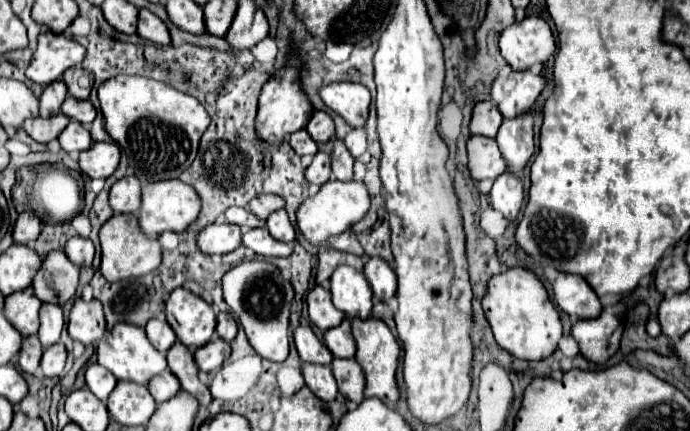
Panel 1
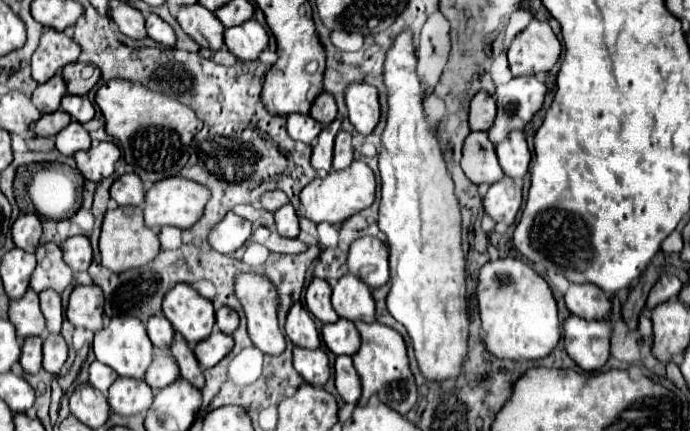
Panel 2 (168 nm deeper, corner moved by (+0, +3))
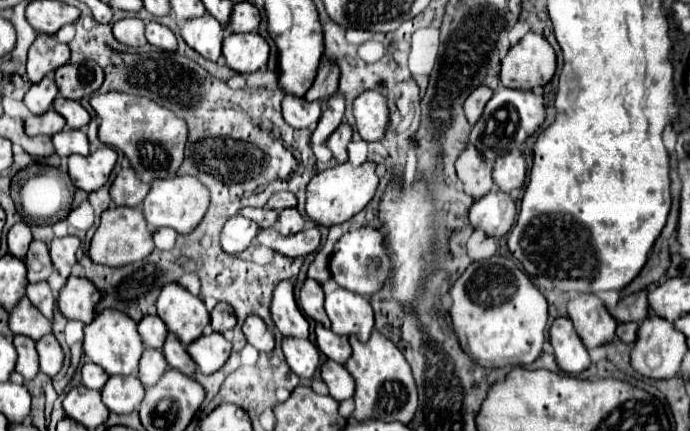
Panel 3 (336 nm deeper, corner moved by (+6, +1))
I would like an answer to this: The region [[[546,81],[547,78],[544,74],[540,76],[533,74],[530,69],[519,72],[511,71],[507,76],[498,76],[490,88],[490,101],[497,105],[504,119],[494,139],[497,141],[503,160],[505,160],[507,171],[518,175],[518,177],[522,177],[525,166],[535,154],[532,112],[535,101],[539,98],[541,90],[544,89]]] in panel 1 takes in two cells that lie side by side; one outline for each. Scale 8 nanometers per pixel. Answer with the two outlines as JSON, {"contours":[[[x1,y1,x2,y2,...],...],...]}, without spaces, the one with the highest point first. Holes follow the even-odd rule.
{"contours":[[[531,70,511,71,507,76,498,76,490,88,493,101,503,119,513,119,521,114,533,112,547,78,544,74,533,74]],[[532,112,517,118,504,119,497,131,498,148,501,151,507,171,522,177,522,172,535,154]]]}

